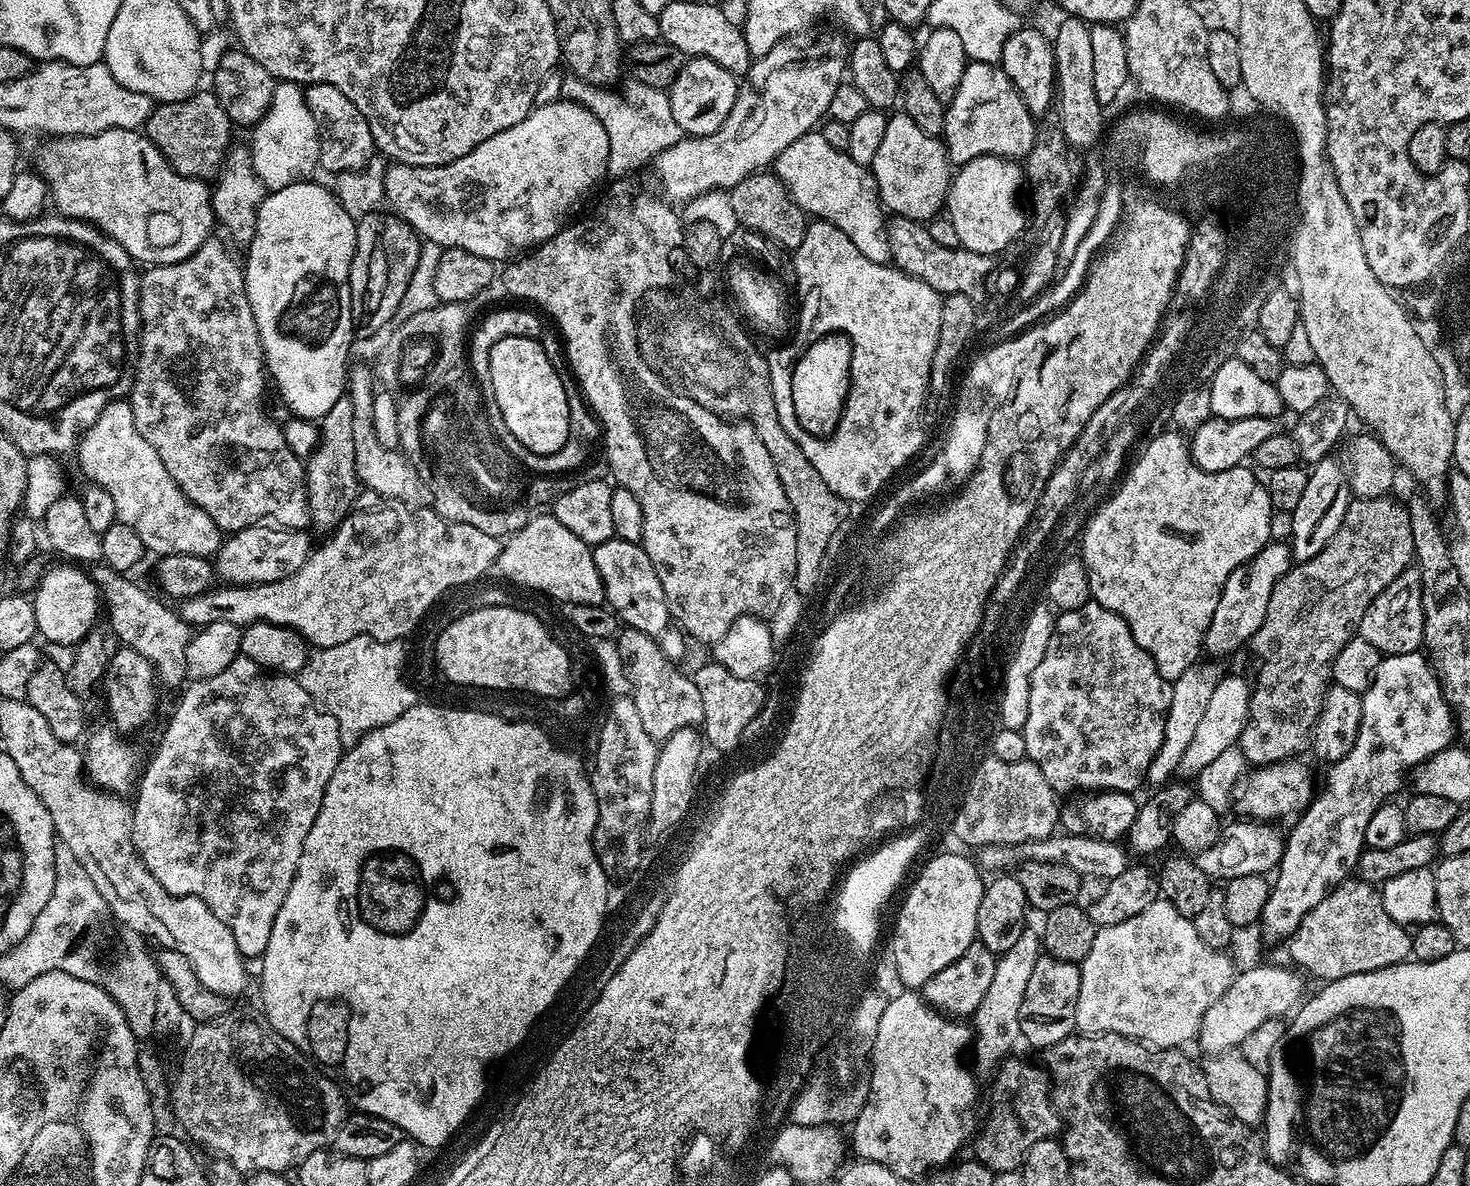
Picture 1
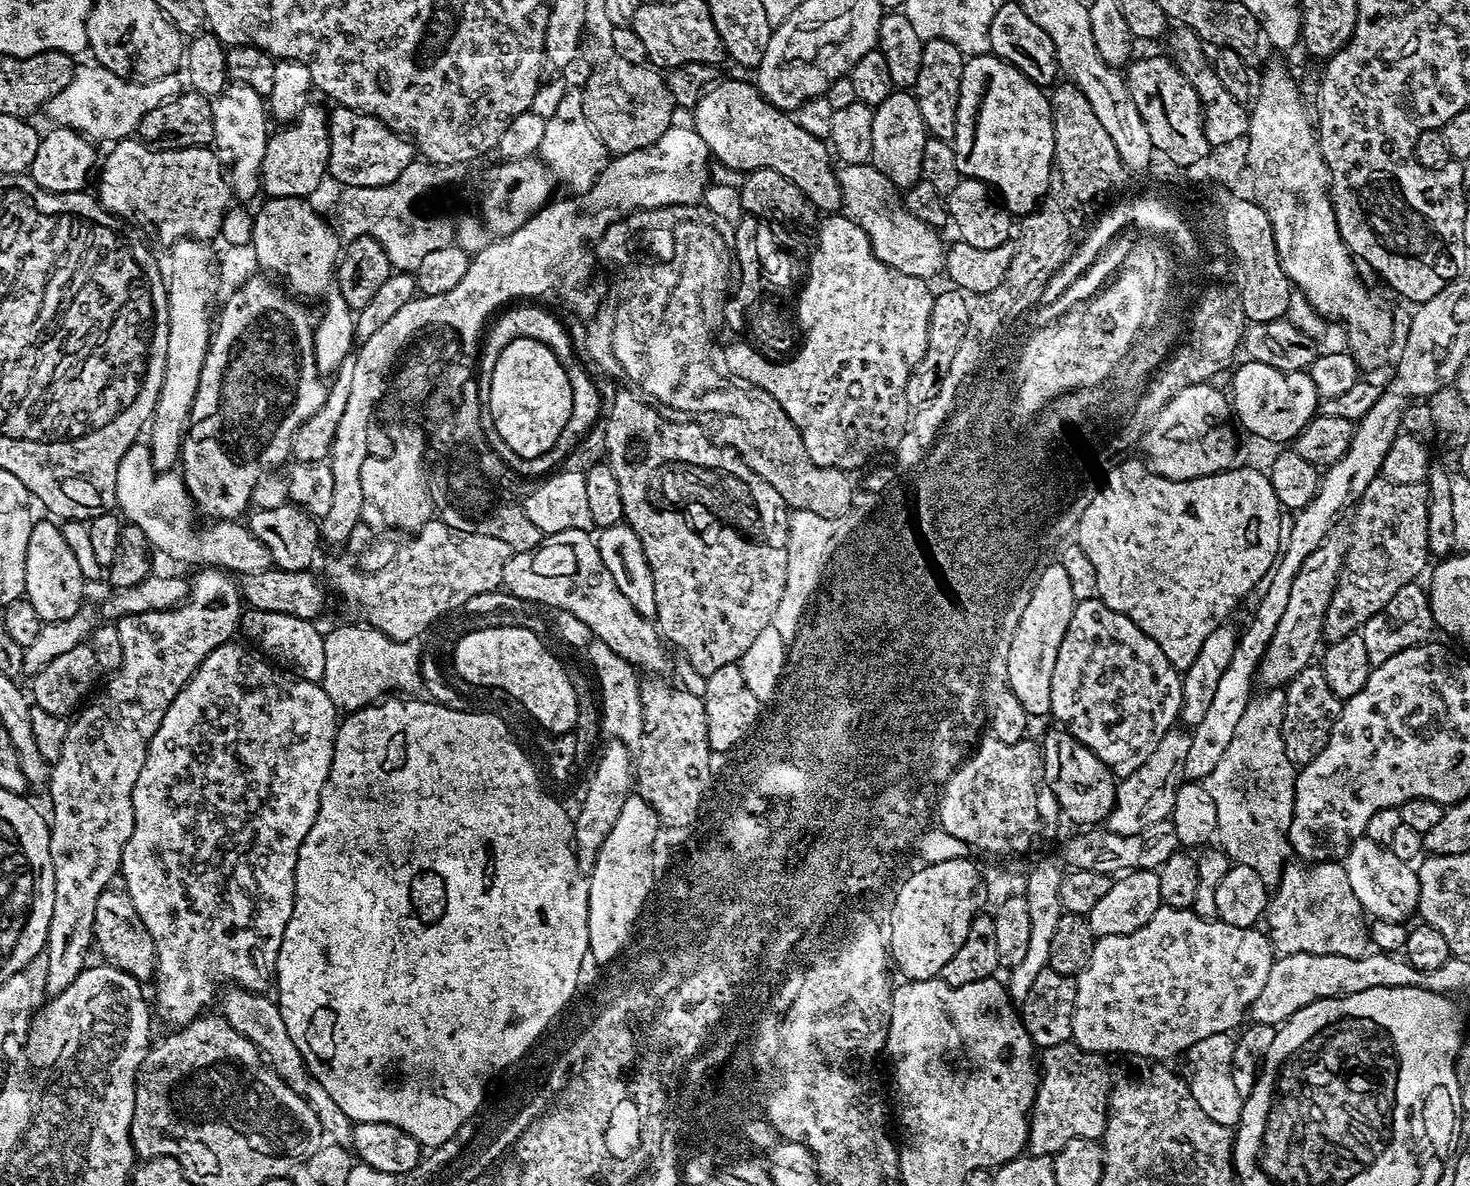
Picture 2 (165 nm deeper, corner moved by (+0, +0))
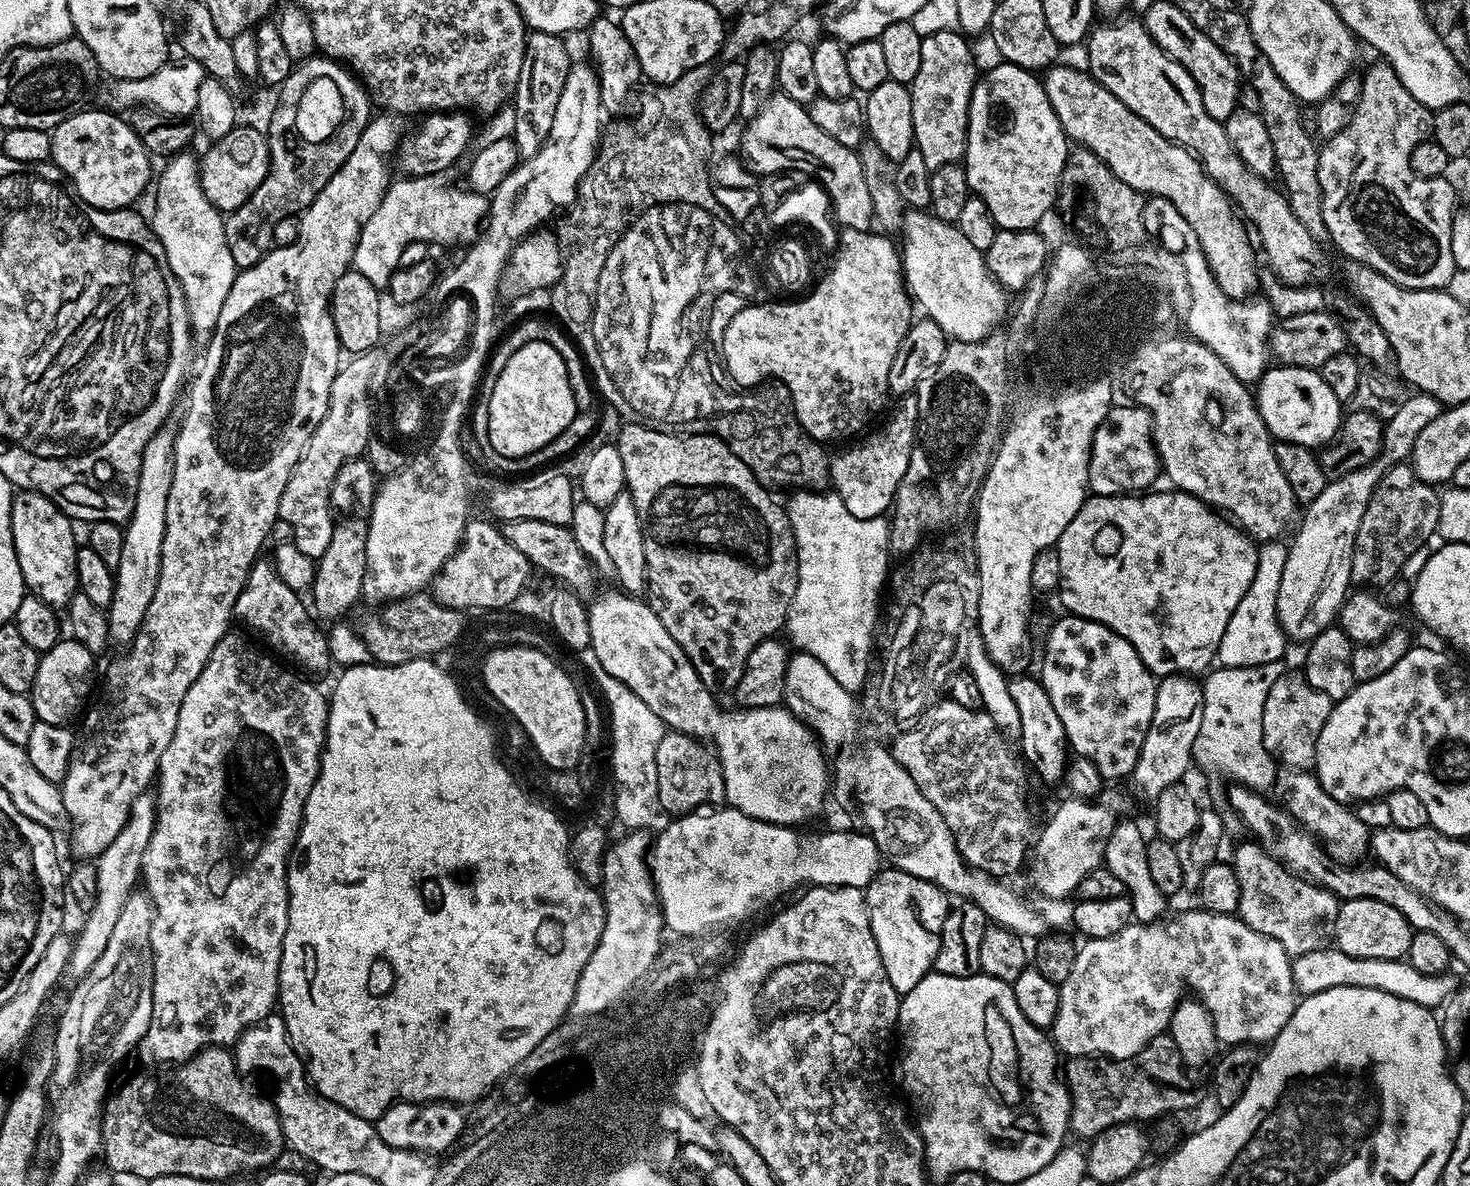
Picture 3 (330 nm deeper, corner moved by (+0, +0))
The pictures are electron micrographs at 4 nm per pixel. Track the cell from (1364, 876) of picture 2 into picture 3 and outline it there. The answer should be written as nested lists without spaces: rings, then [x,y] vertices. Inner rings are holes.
[[[1281,767],[1276,774],[1274,792],[1280,795],[1279,803],[1284,811],[1305,832],[1311,832],[1336,863],[1356,866],[1369,855],[1370,830],[1356,817],[1355,811],[1346,806],[1345,801],[1330,798],[1311,771],[1296,772],[1293,768]]]

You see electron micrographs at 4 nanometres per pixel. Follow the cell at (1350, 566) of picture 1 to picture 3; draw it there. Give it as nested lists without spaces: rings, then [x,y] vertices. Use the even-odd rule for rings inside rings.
[[[1401,462],[1384,471],[1384,476],[1376,483],[1370,502],[1366,506],[1366,514],[1362,514],[1362,522],[1358,526],[1356,544],[1352,547],[1352,584],[1356,586],[1376,586],[1372,584],[1388,584],[1404,568],[1404,563],[1427,542],[1431,536],[1437,535],[1438,506],[1440,492],[1433,485],[1422,482],[1418,474],[1414,474],[1411,463]]]

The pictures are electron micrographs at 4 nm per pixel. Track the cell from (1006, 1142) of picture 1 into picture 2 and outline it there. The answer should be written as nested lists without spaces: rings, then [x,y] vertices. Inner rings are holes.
[[[1074,1042],[1050,1046],[1038,1056],[1042,1071],[1038,1076],[1036,1097],[1028,1114],[1027,1151],[1049,1158],[1062,1150],[1072,1138],[1099,1141],[1108,1124],[1110,1079],[1108,1064],[1098,1052],[1082,1050]]]

